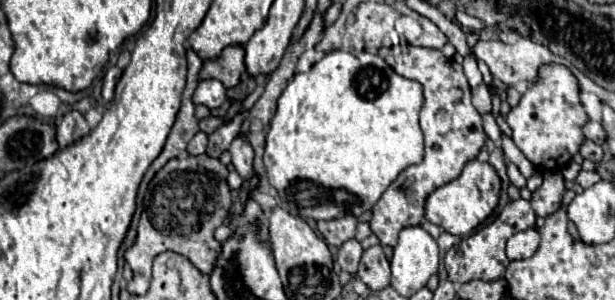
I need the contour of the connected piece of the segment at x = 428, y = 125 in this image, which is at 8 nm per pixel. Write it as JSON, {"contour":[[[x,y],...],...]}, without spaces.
{"contour":[[[396,46],[390,48],[384,60],[400,76],[418,80],[424,86],[424,108],[420,112],[420,128],[426,140],[426,156],[420,164],[402,170],[400,176],[390,184],[390,188],[372,208],[372,232],[378,236],[380,244],[394,248],[402,228],[418,226],[424,220],[424,204],[426,198],[434,192],[434,188],[440,188],[450,180],[458,178],[464,164],[478,156],[488,136],[482,128],[482,116],[470,102],[470,86],[462,68],[458,64],[452,64],[452,60],[444,58],[440,50]]]}

